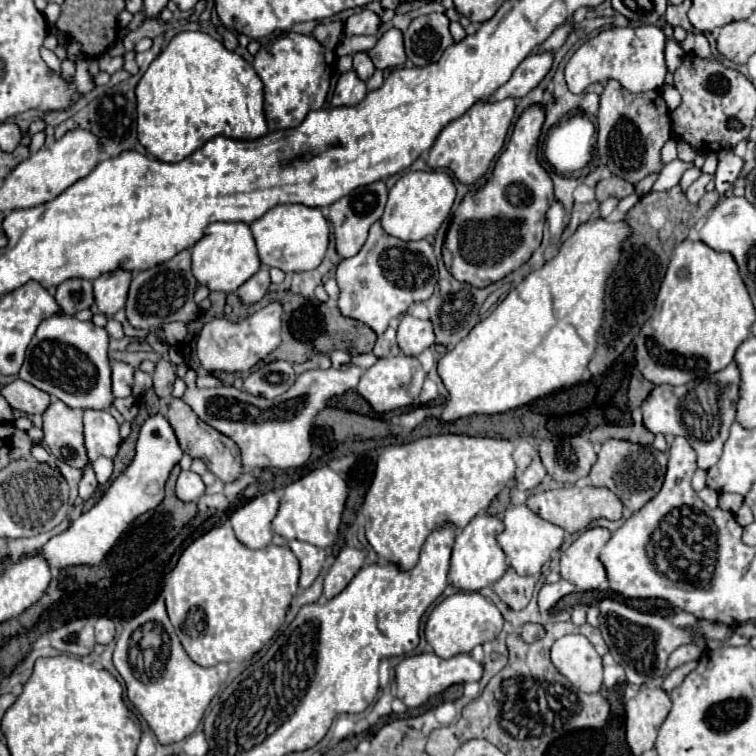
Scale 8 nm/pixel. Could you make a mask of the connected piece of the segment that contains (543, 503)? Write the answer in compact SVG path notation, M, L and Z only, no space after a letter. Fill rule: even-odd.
M566 486L566 488L558 488L558 490L540 492L540 494L530 496L526 500L526 506L532 512L536 512L538 516L542 516L544 520L564 528L570 534L584 530L596 518L606 518L606 520L620 520L622 518L622 502L618 500L618 496L606 488L594 488L594 486L584 486L584 488Z

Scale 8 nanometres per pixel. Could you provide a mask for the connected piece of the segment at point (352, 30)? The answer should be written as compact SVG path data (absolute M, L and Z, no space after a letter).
M362 10L358 14L352 14L344 22L344 36L378 34L378 28L380 28L380 18L374 12L370 12L370 10Z

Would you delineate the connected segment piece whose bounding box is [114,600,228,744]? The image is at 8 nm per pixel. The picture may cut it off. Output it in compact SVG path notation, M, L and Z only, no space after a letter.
M164 600L154 602L126 622L116 640L114 666L126 682L128 700L144 716L160 744L180 742L190 736L228 676L228 664L224 662L212 668L202 668L188 658L174 626L170 624Z

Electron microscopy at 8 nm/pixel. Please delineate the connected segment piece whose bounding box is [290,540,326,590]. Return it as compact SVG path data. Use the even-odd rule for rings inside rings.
M292 540L290 550L300 560L300 588L306 590L320 574L324 560L326 560L326 552L322 548L316 548L316 546L312 546L308 542L300 542L300 540Z

